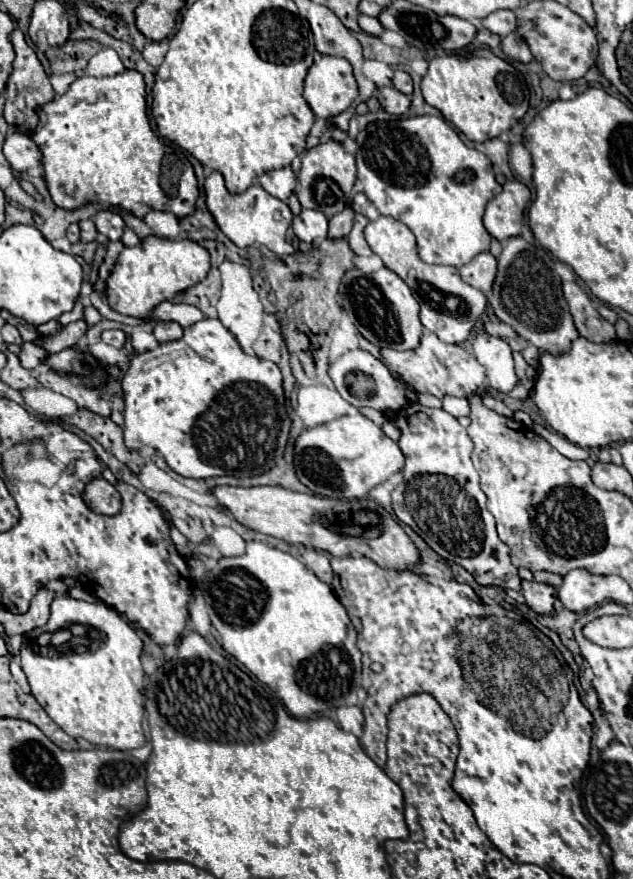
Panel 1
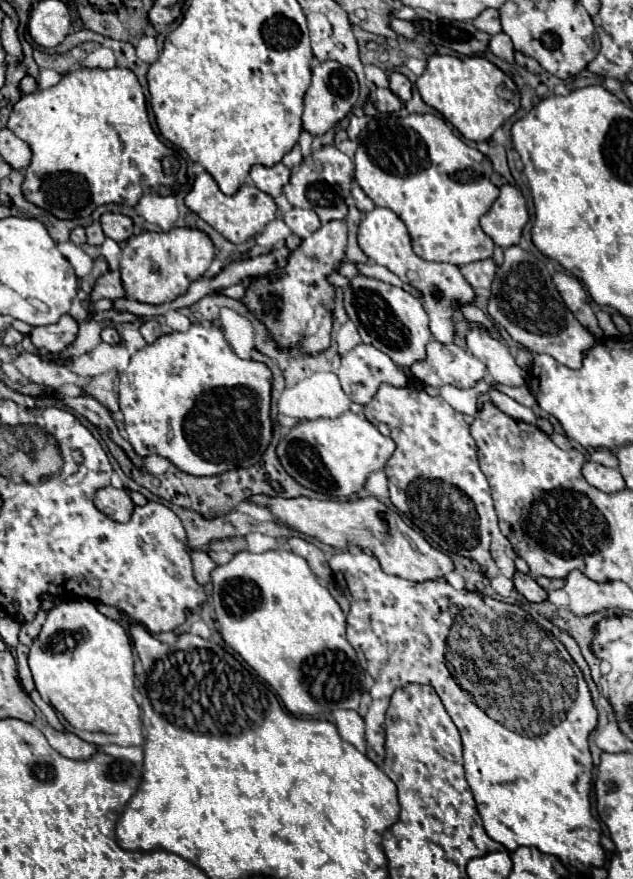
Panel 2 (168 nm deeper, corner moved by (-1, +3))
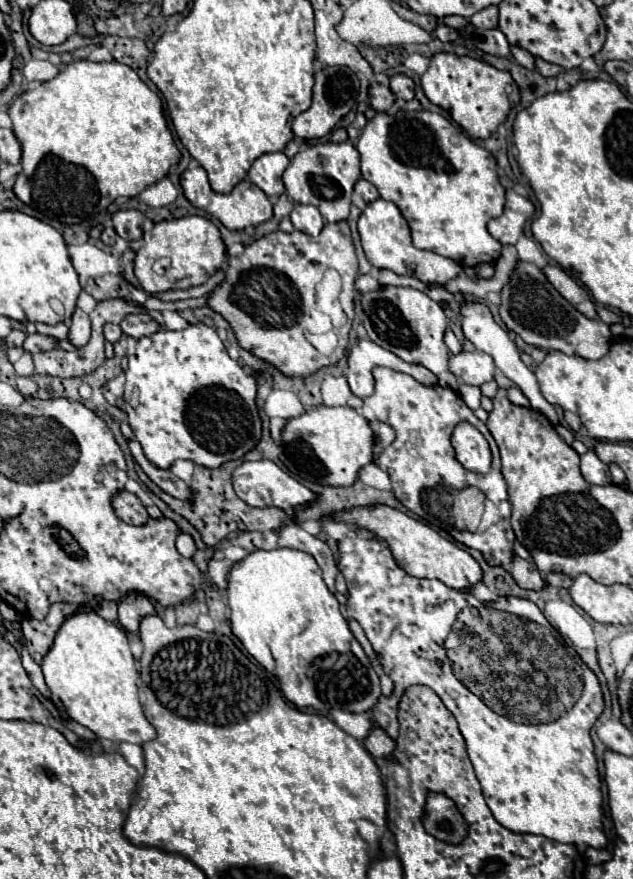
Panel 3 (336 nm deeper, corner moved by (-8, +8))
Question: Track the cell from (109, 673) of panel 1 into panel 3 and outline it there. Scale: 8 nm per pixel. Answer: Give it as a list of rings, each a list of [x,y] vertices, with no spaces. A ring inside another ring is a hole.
[[[84,608],[76,614],[72,614],[62,624],[50,652],[44,656],[42,672],[44,672],[46,684],[52,692],[52,698],[56,698],[64,706],[66,714],[72,720],[90,728],[98,738],[106,738],[106,740],[112,740],[112,742],[134,742],[134,744],[144,744],[148,740],[154,740],[156,730],[146,720],[142,704],[138,700],[136,680],[140,679],[140,674],[136,670],[126,632],[122,628],[118,628],[116,624],[102,620],[90,608]]]

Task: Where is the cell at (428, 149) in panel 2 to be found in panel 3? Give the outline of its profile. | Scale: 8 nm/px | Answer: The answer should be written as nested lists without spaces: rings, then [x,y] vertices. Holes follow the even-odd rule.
[[[428,110],[398,112],[394,116],[380,112],[362,128],[356,150],[362,160],[362,178],[378,188],[380,198],[398,206],[410,226],[416,248],[452,258],[460,266],[494,264],[494,260],[498,260],[502,244],[492,238],[486,228],[488,220],[498,218],[504,210],[504,188],[498,182],[498,164],[494,156],[474,144],[462,128],[454,126],[446,116]]]

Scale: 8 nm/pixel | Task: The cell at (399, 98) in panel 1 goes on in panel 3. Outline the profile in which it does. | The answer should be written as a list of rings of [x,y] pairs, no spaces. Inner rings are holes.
[[[374,84],[374,86],[368,88],[368,98],[370,98],[370,106],[376,112],[386,112],[396,100],[392,90],[386,88],[386,86],[380,86],[380,84]]]

